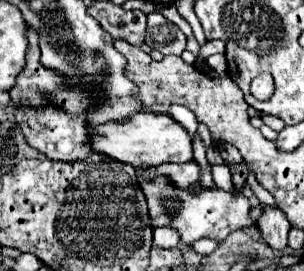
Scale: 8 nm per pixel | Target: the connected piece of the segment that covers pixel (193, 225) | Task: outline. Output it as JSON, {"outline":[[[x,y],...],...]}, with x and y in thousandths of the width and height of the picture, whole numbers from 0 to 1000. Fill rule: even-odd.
{"outline":[[[526,653],[493,675],[461,675],[461,683],[487,734],[493,808],[507,823],[507,838],[553,830],[553,838],[586,845],[599,897],[632,904],[638,889],[651,889],[664,875],[730,889],[776,845],[803,845],[803,838],[829,838],[829,830],[842,838],[842,815],[822,808],[829,756],[803,720],[743,712],[724,697],[697,697],[697,705],[664,697],[651,720],[632,720],[618,697],[579,697],[572,683],[559,683],[559,668],[546,653]]]}

